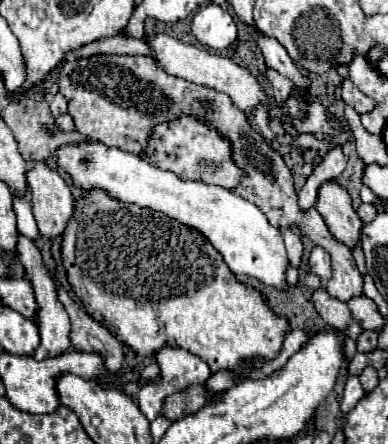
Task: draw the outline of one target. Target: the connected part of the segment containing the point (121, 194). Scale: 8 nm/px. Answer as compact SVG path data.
M99 141L65 145L55 153L55 159L59 167L63 167L73 177L77 187L99 187L119 201L161 211L167 217L203 233L209 243L223 255L227 267L235 275L255 277L267 287L287 291L289 257L285 253L281 229L271 225L253 203L235 195L233 191L207 187L205 183L181 181L175 173L161 171L159 167L143 161L139 155L121 151L117 147L107 147Z

